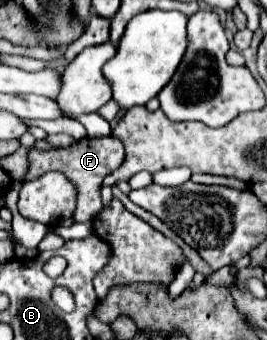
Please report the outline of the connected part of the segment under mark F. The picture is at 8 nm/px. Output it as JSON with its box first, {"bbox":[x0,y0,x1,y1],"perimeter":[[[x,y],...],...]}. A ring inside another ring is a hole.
{"bbox":[23,135,125,223],"perimeter":[[[115,135],[99,137],[99,139],[85,137],[81,141],[75,141],[67,149],[39,151],[37,147],[31,147],[27,159],[29,159],[29,171],[23,177],[23,181],[39,179],[47,171],[61,171],[61,173],[65,173],[77,185],[77,203],[73,218],[76,222],[89,221],[91,223],[95,219],[95,213],[99,213],[103,207],[101,205],[101,193],[99,193],[101,191],[101,181],[123,163],[125,147],[123,147],[123,143]]]}

